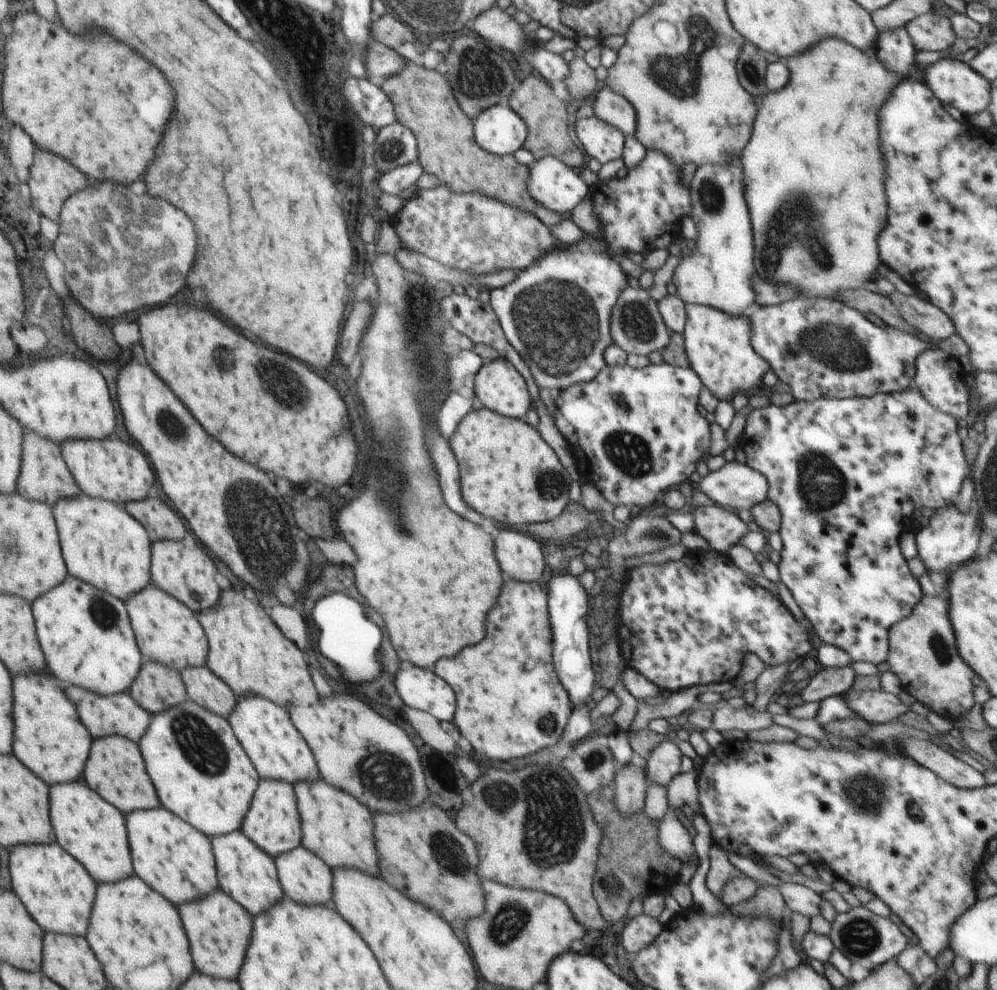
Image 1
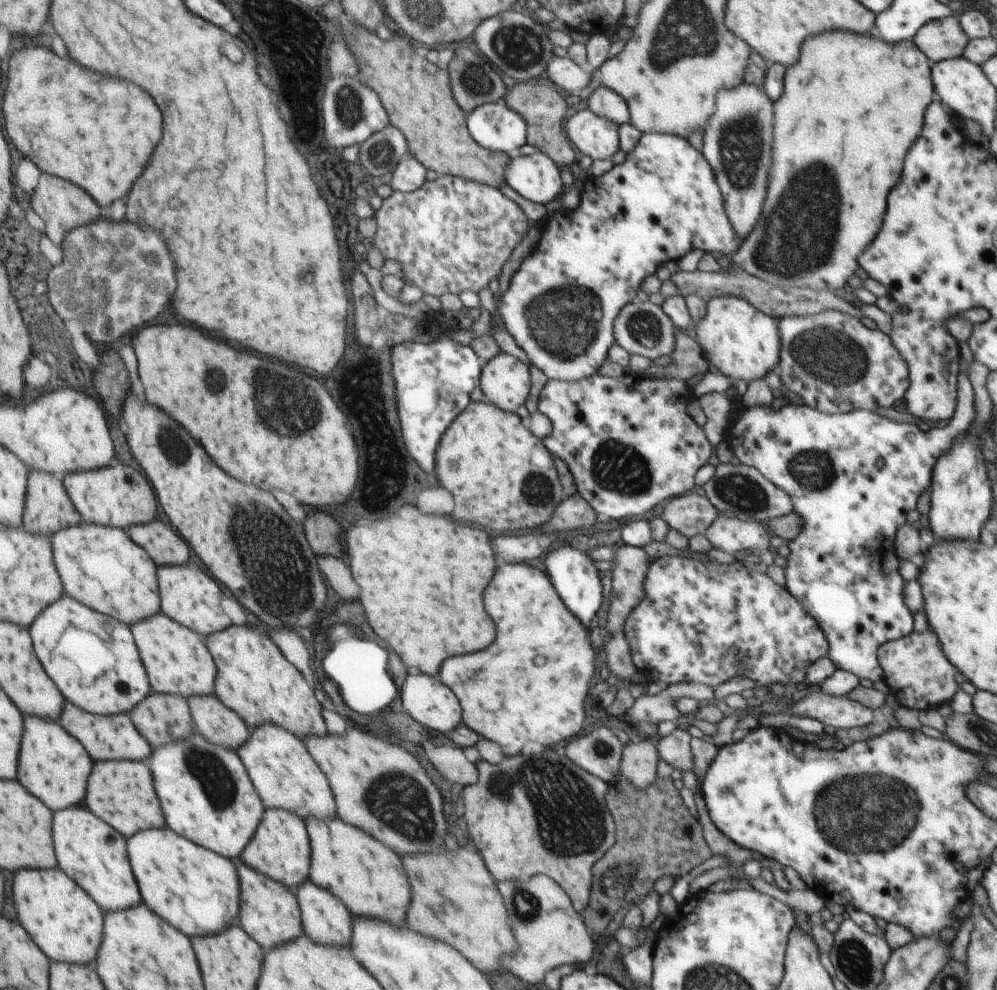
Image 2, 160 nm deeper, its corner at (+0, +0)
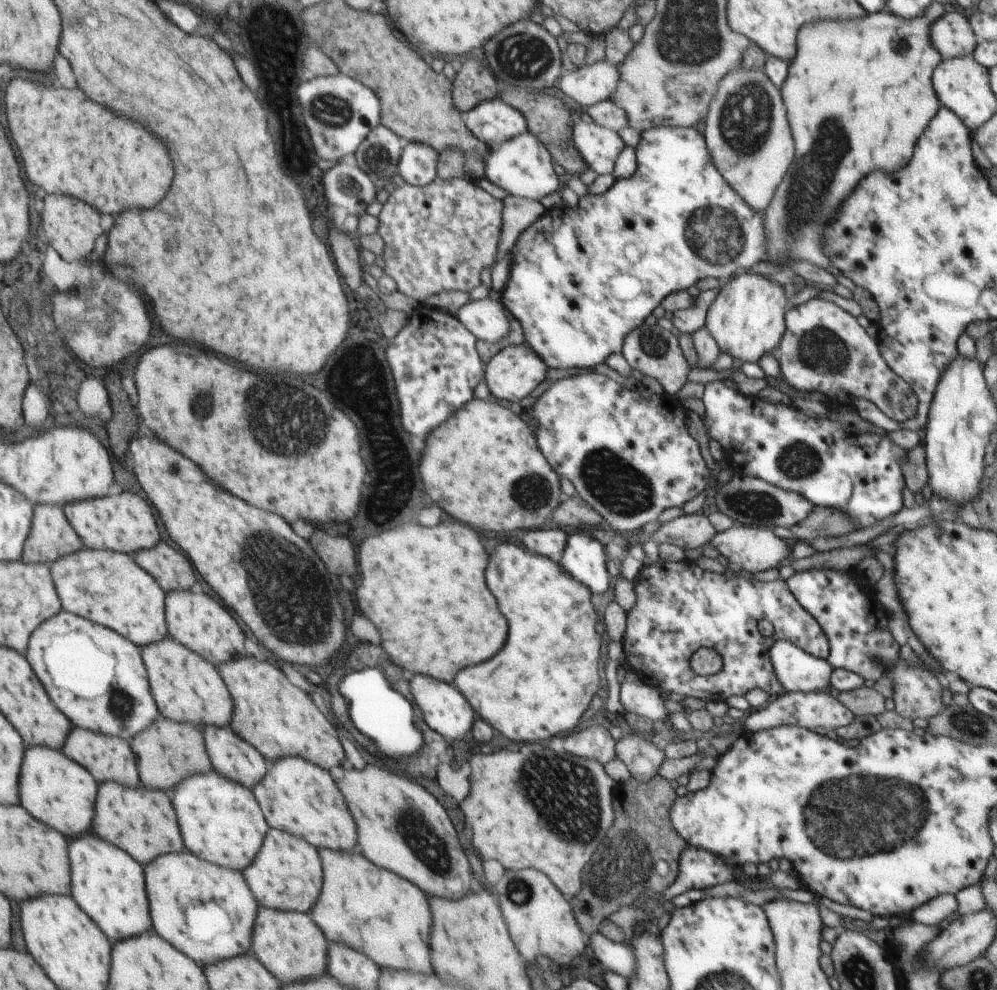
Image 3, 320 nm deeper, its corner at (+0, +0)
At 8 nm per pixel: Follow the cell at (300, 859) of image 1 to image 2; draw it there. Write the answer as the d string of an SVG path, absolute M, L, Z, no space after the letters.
M306 881L296 892L300 907L304 932L316 944L332 946L350 946L352 940L352 918L340 900L331 892L316 886L313 881Z

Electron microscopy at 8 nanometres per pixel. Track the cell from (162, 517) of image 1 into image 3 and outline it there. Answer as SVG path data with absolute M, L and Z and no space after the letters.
M160 541L156 547L139 551L132 557L155 577L165 593L196 590L198 587L191 561L176 546L170 548L169 543Z

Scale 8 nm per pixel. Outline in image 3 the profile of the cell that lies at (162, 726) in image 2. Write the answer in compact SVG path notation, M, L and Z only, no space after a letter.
M161 714L150 727L132 739L130 745L138 758L140 784L154 791L171 795L184 779L192 775L205 775L213 768L202 730L188 723L174 723L164 719Z

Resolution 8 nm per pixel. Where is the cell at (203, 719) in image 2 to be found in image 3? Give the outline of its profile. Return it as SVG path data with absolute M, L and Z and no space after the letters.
M202 727L201 730L213 770L223 777L232 780L233 783L250 789L253 793L253 788L263 780L269 771L268 762L266 762L265 758L247 742L238 738L230 727L225 729Z

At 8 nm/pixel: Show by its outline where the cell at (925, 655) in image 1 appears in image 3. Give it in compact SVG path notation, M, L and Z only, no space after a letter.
M899 657L885 675L894 679L895 692L892 698L895 711L900 716L911 721L916 718L929 719L943 709L944 688L928 670L905 667Z

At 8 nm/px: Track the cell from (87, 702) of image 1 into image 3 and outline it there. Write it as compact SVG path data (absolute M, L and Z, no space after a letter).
M74 727L73 730L72 740L68 740L68 748L64 750L64 754L72 756L78 764L84 764L83 767L88 768L88 772L92 776L96 776L98 784L112 780L112 782L128 786L128 788L139 786L138 758L128 742L116 737L106 738L104 735L86 732L86 730L80 730L78 727Z

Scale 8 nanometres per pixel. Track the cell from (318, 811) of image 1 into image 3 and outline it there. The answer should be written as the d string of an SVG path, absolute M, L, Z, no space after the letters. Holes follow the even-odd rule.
M318 850L324 873L323 887L319 900L308 915L326 940L362 952L380 968L432 974L432 916L424 894L414 884L408 884L408 880L400 880L400 876L376 868L360 850L352 853ZM362 932L370 938L364 940L364 944Z

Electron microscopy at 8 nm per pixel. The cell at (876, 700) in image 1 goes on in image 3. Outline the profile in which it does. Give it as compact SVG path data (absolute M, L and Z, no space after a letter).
M828 690L814 691L814 692L795 692L782 693L778 695L766 706L752 709L750 713L746 714L742 723L746 733L781 727L804 727L808 730L815 728L836 729L839 726L846 726L850 724L856 715L846 708L837 698L828 694Z

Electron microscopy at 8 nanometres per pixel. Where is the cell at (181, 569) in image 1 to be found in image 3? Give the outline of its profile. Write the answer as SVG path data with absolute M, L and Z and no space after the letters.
M199 587L195 589L167 593L166 615L170 638L216 666L216 670L232 659L246 657L246 637L234 616Z

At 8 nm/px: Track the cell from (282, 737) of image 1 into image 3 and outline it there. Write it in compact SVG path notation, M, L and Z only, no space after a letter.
M286 757L268 766L267 775L253 793L270 828L300 837L317 849L335 853L359 850L356 821L328 771L298 757Z

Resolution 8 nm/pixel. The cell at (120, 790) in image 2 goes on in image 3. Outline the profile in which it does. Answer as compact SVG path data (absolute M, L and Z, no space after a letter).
M115 782L102 784L98 792L100 798L96 800L96 804L100 806L96 808L96 812L100 814L96 814L96 836L114 844L116 848L124 848L128 856L136 856L136 860L140 860L140 864L144 866L160 854L186 850L172 798L167 792L147 789L142 784L136 788L124 788Z

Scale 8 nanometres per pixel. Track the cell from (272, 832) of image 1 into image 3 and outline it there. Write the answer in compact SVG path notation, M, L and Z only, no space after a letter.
M272 828L268 829L253 863L242 874L260 907L306 914L319 900L324 880L319 850L300 837Z

